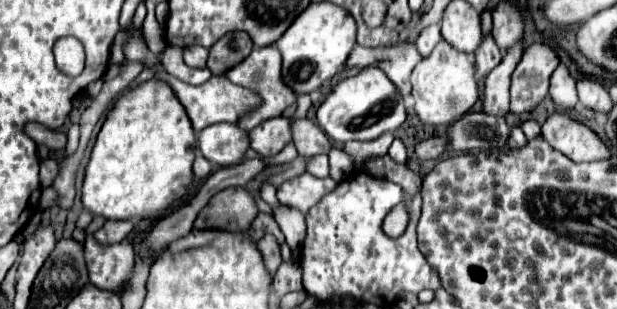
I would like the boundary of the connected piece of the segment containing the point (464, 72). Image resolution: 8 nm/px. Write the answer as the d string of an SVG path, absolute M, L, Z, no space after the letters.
M440 42L428 58L424 58L410 76L414 110L422 124L450 126L462 118L478 100L478 84L474 76L474 62L468 54L454 50L448 42Z

